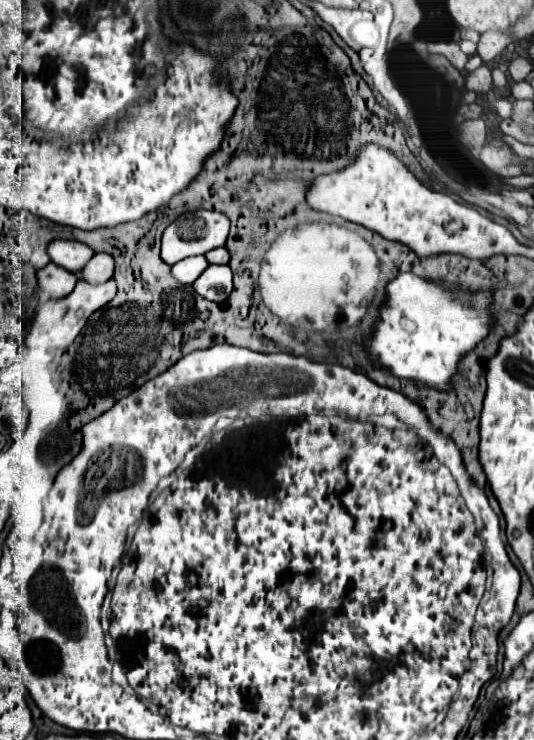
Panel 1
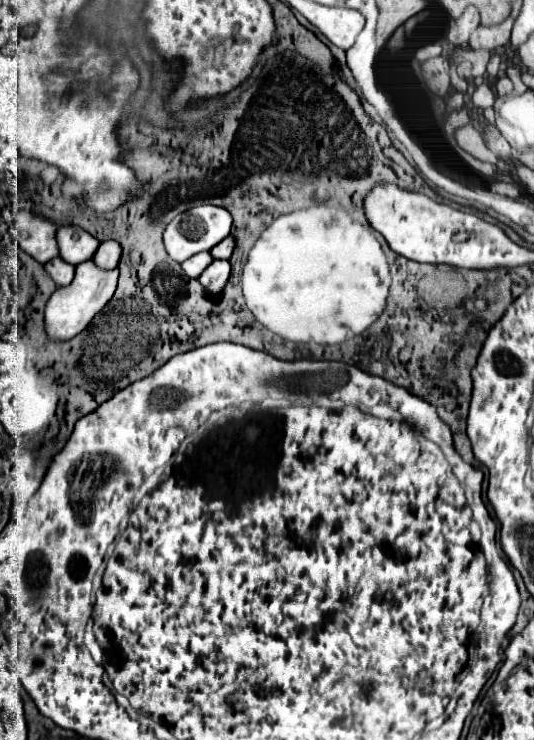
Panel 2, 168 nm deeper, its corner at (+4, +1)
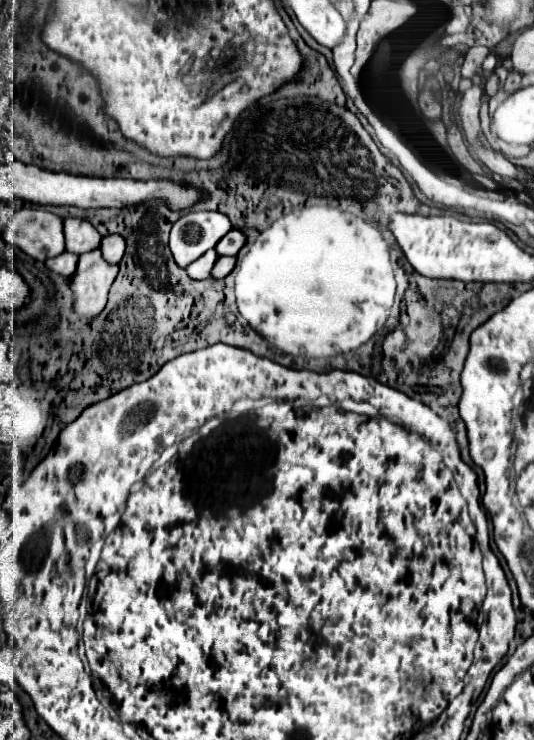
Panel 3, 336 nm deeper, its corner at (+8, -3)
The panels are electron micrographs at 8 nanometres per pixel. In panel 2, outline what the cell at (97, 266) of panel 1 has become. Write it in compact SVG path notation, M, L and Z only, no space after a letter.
M110 239L110 241L100 243L100 247L92 259L96 259L96 265L100 265L100 269L114 269L114 267L118 267L120 255L122 255L120 243Z

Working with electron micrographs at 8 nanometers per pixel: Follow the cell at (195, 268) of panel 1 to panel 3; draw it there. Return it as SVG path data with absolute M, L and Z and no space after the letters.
M210 249L208 253L204 253L204 257L200 257L200 261L194 261L192 265L186 267L188 277L192 277L192 279L208 279L210 277L210 269L212 269L216 259L218 259L216 251Z

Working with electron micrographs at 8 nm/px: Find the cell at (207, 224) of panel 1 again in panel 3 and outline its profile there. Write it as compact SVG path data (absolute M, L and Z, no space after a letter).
M218 211L182 215L170 231L170 251L178 267L186 267L212 249L232 229L228 217Z

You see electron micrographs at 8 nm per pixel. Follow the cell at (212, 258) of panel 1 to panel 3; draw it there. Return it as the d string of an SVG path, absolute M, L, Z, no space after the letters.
M232 229L232 233L228 233L228 237L224 237L224 241L220 241L220 245L216 245L216 253L236 257L238 251L242 249L242 245L244 245L244 233L240 233L238 229Z

